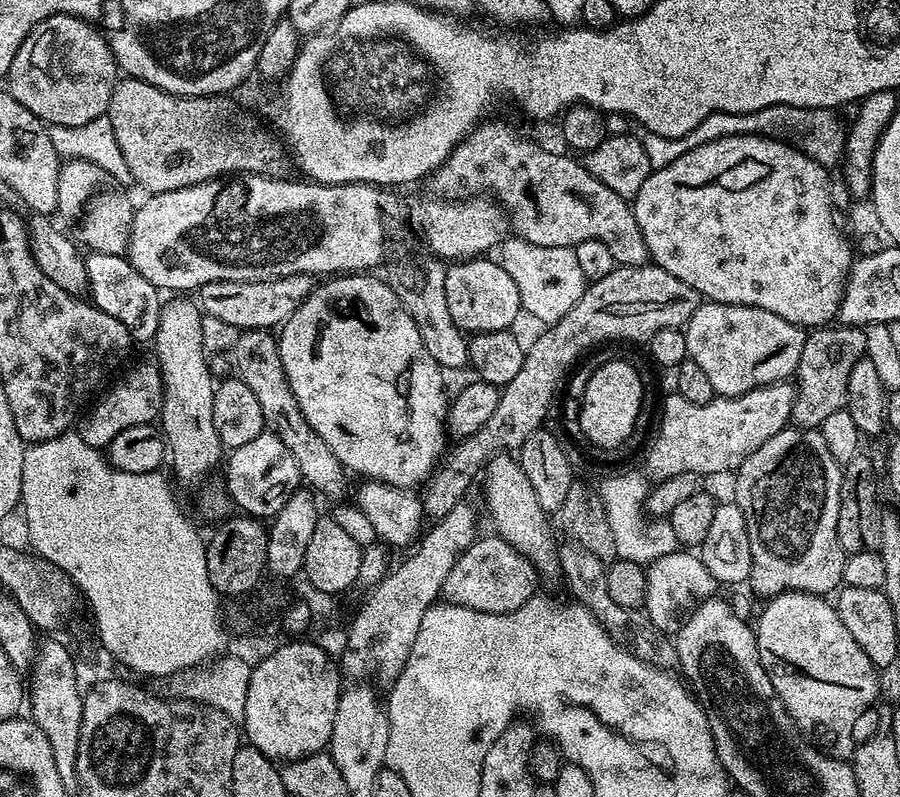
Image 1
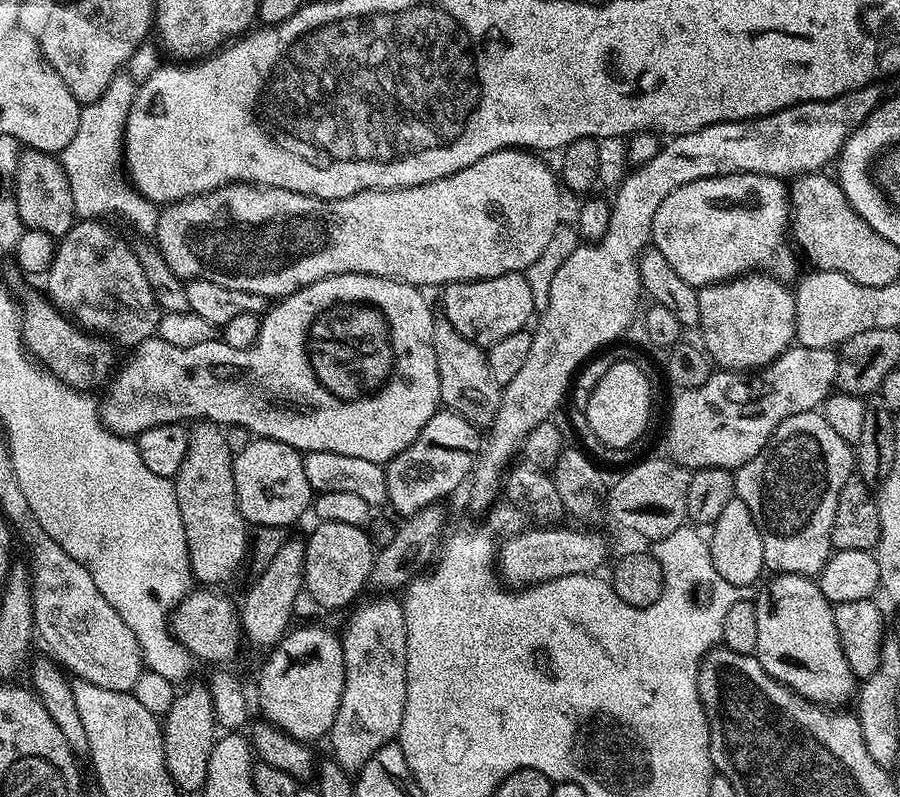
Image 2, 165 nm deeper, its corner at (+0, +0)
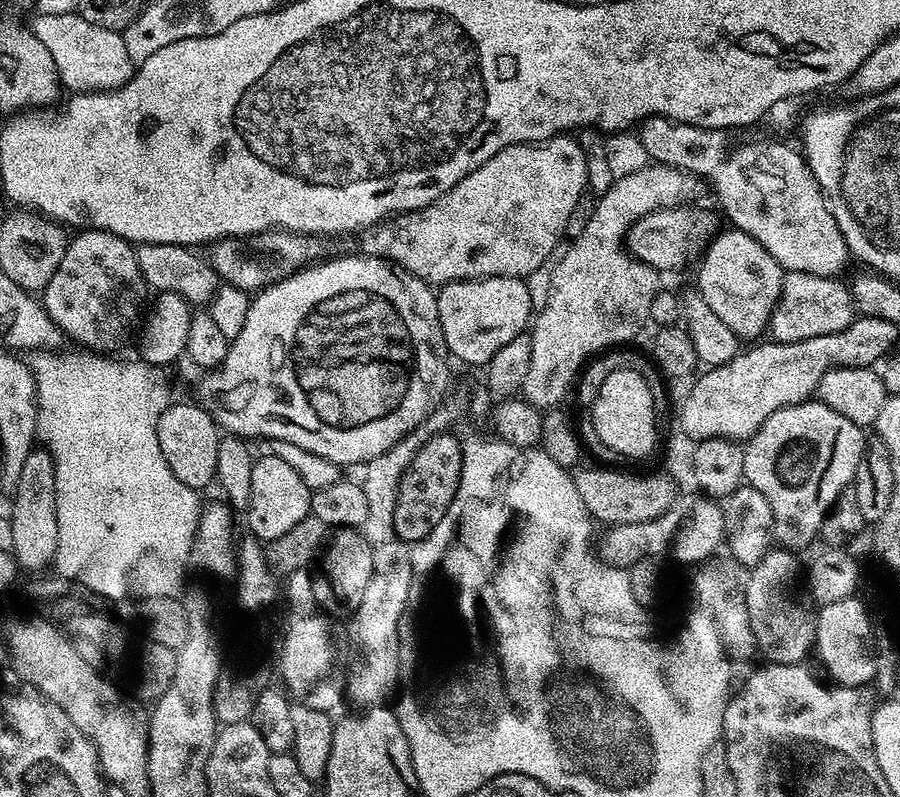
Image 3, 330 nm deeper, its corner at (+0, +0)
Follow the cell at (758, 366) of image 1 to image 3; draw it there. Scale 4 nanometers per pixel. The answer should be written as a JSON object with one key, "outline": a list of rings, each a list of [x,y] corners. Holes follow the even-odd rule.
{"outline":[[[721,231],[703,253],[704,261],[696,276],[700,283],[697,284],[698,291],[702,298],[706,298],[710,310],[714,310],[714,314],[718,314],[718,318],[722,318],[722,322],[726,322],[741,341],[752,342],[760,338],[755,336],[768,332],[772,311],[782,290],[785,269],[762,245],[754,242],[754,238],[744,232],[727,231]]]}

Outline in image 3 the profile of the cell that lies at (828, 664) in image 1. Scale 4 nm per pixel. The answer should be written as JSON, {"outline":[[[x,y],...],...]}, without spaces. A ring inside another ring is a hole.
{"outline":[[[770,550],[747,573],[744,586],[746,610],[755,647],[759,651],[761,648],[773,664],[798,664],[807,661],[808,652],[810,656],[816,642],[814,612],[802,595],[802,568],[800,572],[792,556],[795,555],[788,550]]]}

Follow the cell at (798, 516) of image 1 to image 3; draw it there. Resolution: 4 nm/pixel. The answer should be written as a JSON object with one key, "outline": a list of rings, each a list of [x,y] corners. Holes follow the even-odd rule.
{"outline":[[[819,402],[791,404],[785,408],[779,408],[777,412],[770,414],[770,418],[766,418],[766,422],[762,422],[762,426],[754,435],[748,437],[744,444],[744,479],[751,488],[764,495],[766,502],[770,502],[770,510],[774,510],[774,526],[772,530],[777,545],[783,546],[788,550],[797,550],[796,548],[804,548],[812,539],[815,541],[819,537],[822,522],[832,508],[833,502],[838,498],[838,494],[842,494],[842,490],[855,481],[858,462],[864,457],[865,447],[865,429],[858,427],[854,422],[850,422],[850,418],[842,418],[842,414],[834,414],[834,410],[830,410],[826,405]]]}

